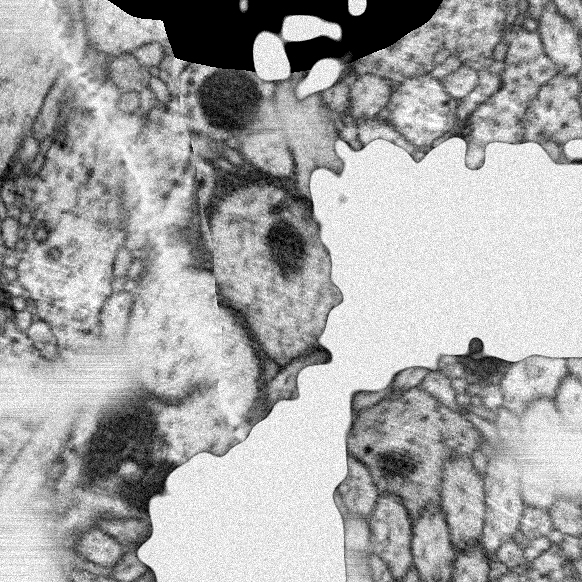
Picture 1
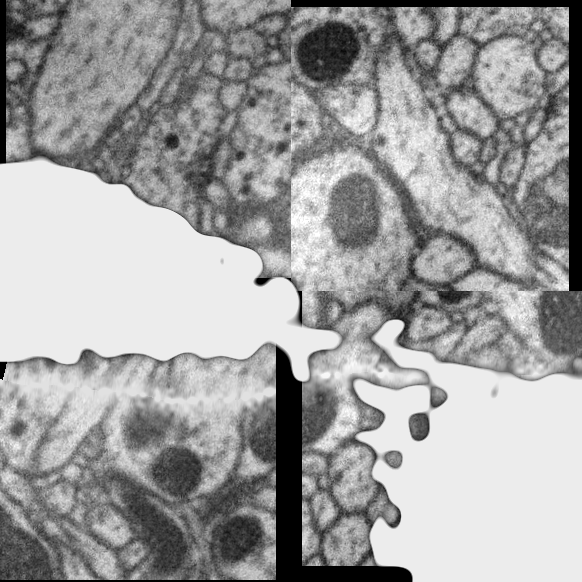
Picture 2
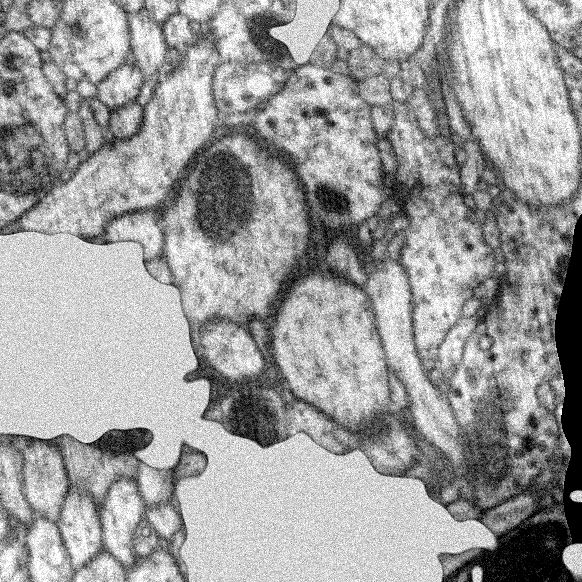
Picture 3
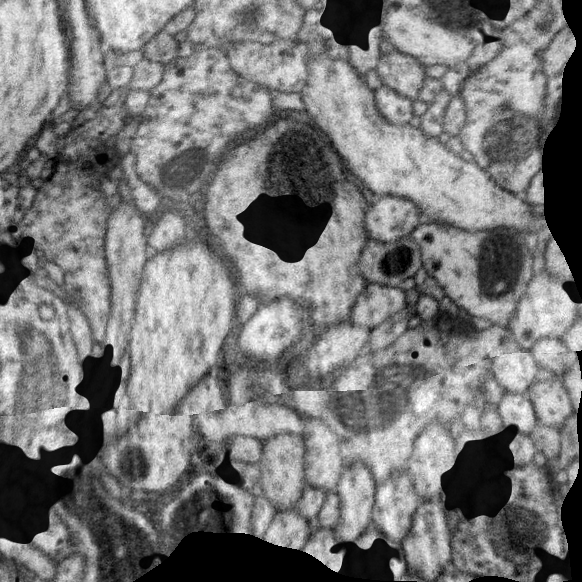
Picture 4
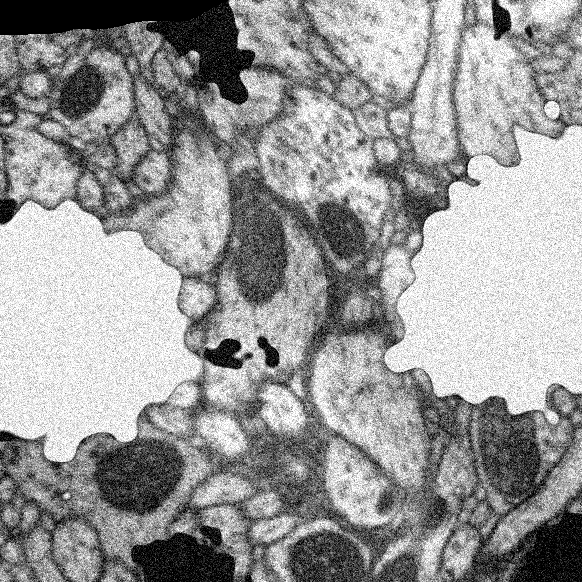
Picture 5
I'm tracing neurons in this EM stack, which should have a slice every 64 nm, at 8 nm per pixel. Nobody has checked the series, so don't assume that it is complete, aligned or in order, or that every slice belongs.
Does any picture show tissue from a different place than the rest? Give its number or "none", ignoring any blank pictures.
none

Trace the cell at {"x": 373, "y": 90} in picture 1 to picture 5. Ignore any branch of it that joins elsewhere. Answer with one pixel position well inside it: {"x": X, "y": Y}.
{"x": 151, "y": 108}

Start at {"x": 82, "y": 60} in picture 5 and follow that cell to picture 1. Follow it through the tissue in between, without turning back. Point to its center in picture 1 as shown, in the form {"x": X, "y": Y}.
{"x": 419, "y": 112}

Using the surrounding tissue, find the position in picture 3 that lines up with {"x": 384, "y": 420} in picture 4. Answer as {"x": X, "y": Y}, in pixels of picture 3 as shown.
{"x": 95, "y": 450}

